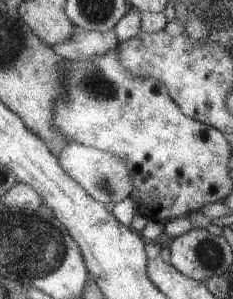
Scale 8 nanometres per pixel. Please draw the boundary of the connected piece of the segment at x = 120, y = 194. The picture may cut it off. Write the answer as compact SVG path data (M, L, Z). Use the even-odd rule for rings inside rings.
M68 142L67 145L64 145L54 155L58 159L60 168L74 182L77 182L90 198L93 198L100 204L105 206L110 204L112 206L123 198L128 197L132 190L132 181L124 161L116 158L116 156L112 156L110 153L95 149L94 147Z

